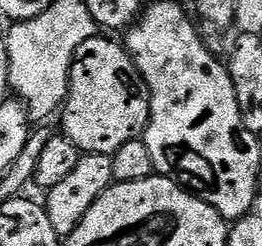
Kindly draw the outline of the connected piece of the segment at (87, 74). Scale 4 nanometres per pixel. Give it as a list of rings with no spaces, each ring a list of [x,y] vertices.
[[[95,36],[84,40],[80,48],[76,48],[74,62],[70,66],[70,87],[66,93],[66,100],[60,107],[62,126],[60,133],[82,154],[108,154],[113,156],[128,140],[142,138],[146,133],[146,125],[150,119],[150,94],[146,91],[144,80],[126,51],[121,41],[113,42],[113,37]]]

